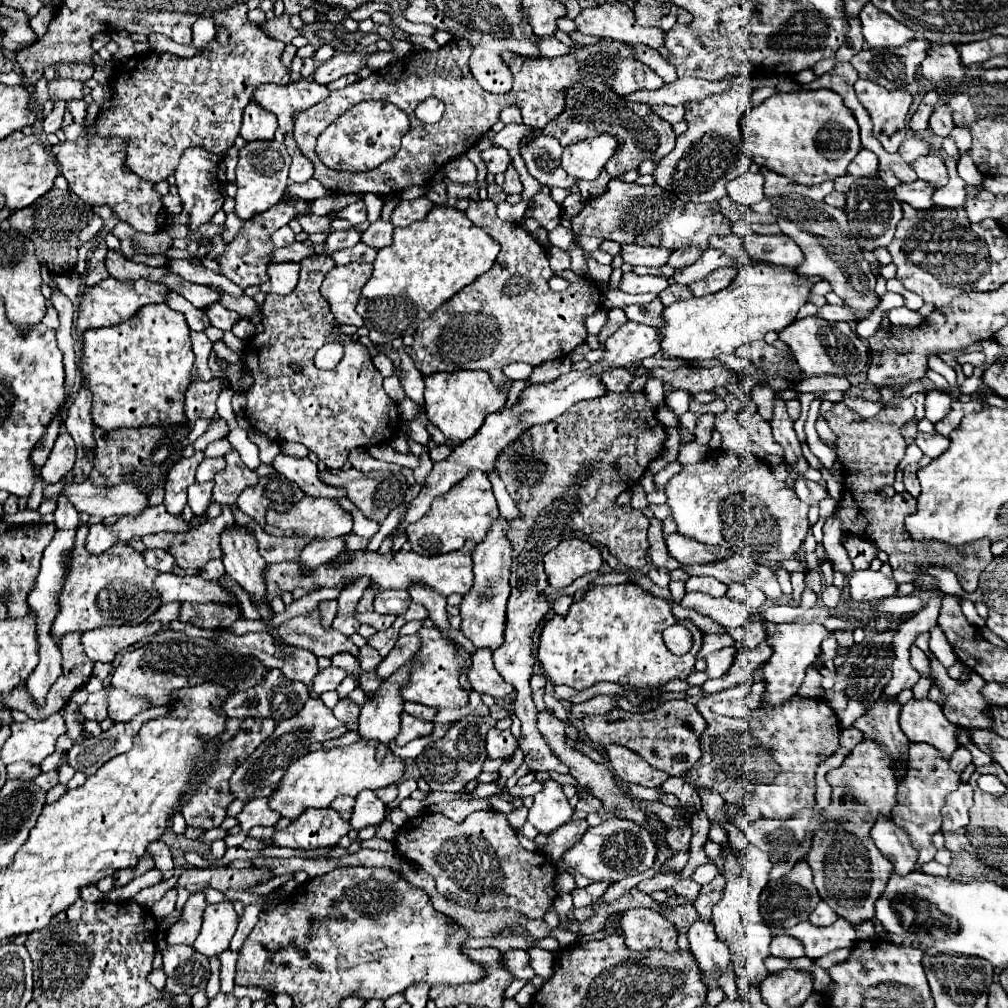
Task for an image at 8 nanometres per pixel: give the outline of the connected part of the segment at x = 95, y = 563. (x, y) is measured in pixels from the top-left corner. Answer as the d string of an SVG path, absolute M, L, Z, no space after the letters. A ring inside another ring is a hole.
M79 536L69 564L67 584L61 594L61 612L51 628L57 646L67 632L87 632L103 626L145 622L147 616L151 616L161 606L159 594L153 588L157 574L159 572L145 566L141 554L127 544L115 544L103 554L91 554L85 550Z

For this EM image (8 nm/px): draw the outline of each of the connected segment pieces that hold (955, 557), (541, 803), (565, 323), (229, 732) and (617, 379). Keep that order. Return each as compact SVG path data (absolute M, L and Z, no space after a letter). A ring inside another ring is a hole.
M909 400L899 402L897 406L887 406L883 408L877 416L861 420L853 410L845 408L843 404L833 404L831 412L827 412L827 422L831 430L837 434L837 456L841 464L845 466L845 492L843 500L839 504L839 510L833 518L825 520L823 526L823 546L827 552L827 560L831 562L835 572L847 574L847 554L845 548L841 546L841 536L843 534L857 534L865 536L881 550L887 552L889 564L893 570L905 570L905 572L915 572L917 578L911 582L915 584L921 592L937 592L937 578L929 576L923 572L927 566L945 566L953 570L959 578L959 584L965 592L973 592L977 588L979 574L985 570L985 566L995 558L991 554L991 544L989 540L977 540L971 546L963 546L961 550L949 548L947 544L941 542L929 542L929 544L917 544L909 538L905 532L903 520L907 514L915 512L915 498L911 500L887 500L885 496L877 494L879 488L889 486L889 482L895 480L895 468L899 460L905 456L907 442L899 434L899 426L907 420L913 418L913 404Z
M547 780L545 788L535 794L535 802L529 808L527 820L537 828L539 834L551 834L555 828L569 822L571 816L573 808L561 786L553 780Z
M471 200L465 214L475 226L481 226L495 242L499 242L501 252L487 274L479 276L471 286L465 286L419 324L411 346L411 358L421 374L483 370L507 394L511 388L511 380L503 372L507 364L531 362L533 366L539 366L569 354L575 346L587 340L587 326L583 320L601 308L603 290L597 282L593 284L591 278L579 276L573 270L559 272L571 282L565 292L549 290L547 280L557 272L551 270L545 248L539 246L521 224L499 220L491 200L483 200L481 204Z
M228 718L226 722L226 730L219 736L219 742L224 743L233 738L239 731L241 719Z
M615 368L615 370L607 370L601 374L601 382L607 386L607 390L611 392L623 392L627 390L627 384L646 373L646 369L640 368L635 374L629 374L625 368Z

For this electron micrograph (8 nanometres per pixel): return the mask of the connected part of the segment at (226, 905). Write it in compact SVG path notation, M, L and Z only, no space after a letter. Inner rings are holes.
M219 902L209 904L203 914L203 926L201 932L193 944L193 948L207 958L219 956L229 948L229 942L237 928L237 914L233 910L231 902Z

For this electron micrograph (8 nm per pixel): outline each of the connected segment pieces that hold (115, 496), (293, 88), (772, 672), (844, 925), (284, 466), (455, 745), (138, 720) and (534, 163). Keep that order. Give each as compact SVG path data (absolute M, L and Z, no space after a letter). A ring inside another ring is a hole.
M87 478L81 484L73 484L65 490L69 502L77 508L77 512L87 512L91 516L125 516L125 514L141 514L147 506L147 494L129 484L121 482L119 486L93 486Z
M303 78L299 82L289 82L287 86L259 86L251 100L275 114L281 132L287 134L293 130L293 112L311 108L327 96L329 90L325 84L317 84L313 78Z
M763 622L763 628L767 634L767 644L773 650L773 656L763 666L763 680L767 684L763 702L775 706L775 704L783 704L785 700L789 700L791 696L797 694L797 690L805 678L805 670L809 668L809 664L813 664L817 660L821 642L831 634L831 630L819 622L809 622L809 624Z
M837 918L831 926L811 926L811 922L799 922L787 932L803 943L809 958L825 956L837 948L853 948L857 942L853 924L845 918Z
M279 454L273 460L273 468L283 474L287 480L295 482L307 496L323 496L323 498L339 498L345 496L345 492L341 488L333 488L333 486L325 486L319 480L319 472L317 472L317 464L311 462L309 458L293 458L289 454Z
M465 716L463 720L453 722L443 738L425 746L425 750L415 758L415 762L419 766L421 776L429 782L431 790L459 792L465 788L467 782L475 780L475 776L481 772L481 764L487 758L485 736L489 728L495 726L495 722L497 720L491 716Z
M173 704L151 707L125 724L113 724L107 732L75 744L69 750L69 764L87 776L95 774L97 768L101 768L107 760L131 750L133 738L145 722L166 716L173 708Z
M531 130L525 136L529 142L521 146L521 156L527 164L527 170L541 184L553 188L571 188L577 180L571 178L561 168L561 144L553 136L543 134L541 130Z

